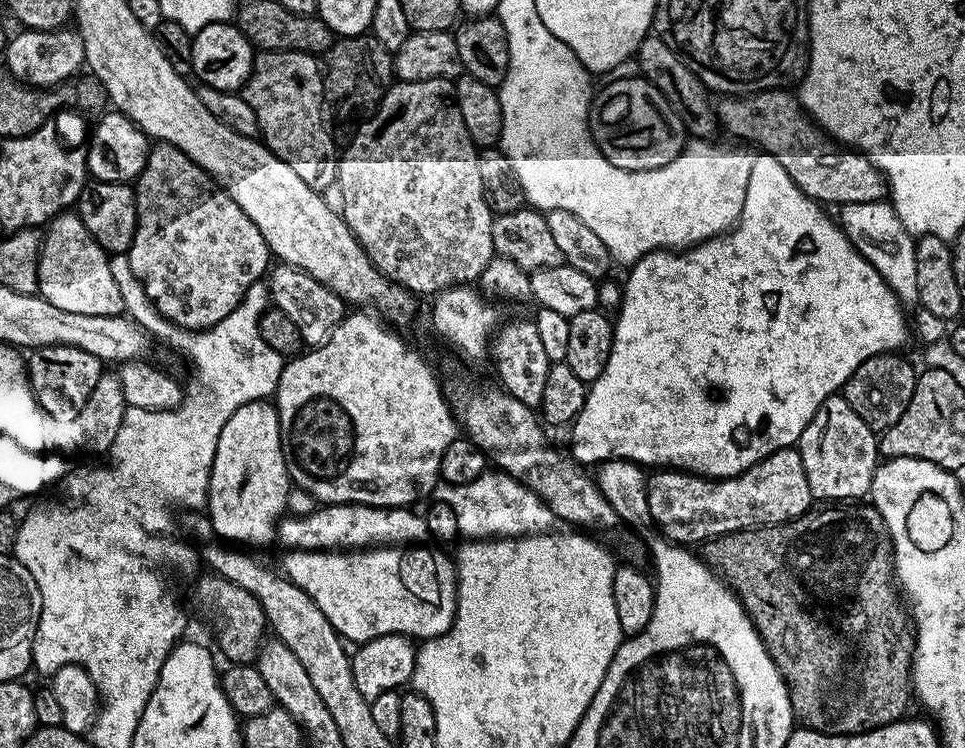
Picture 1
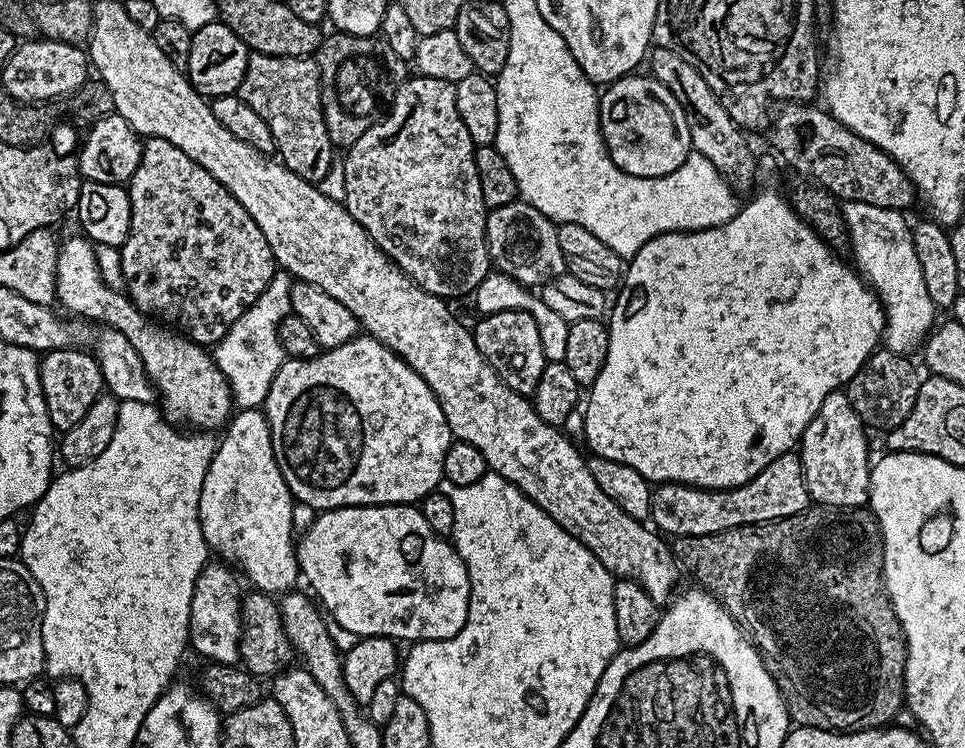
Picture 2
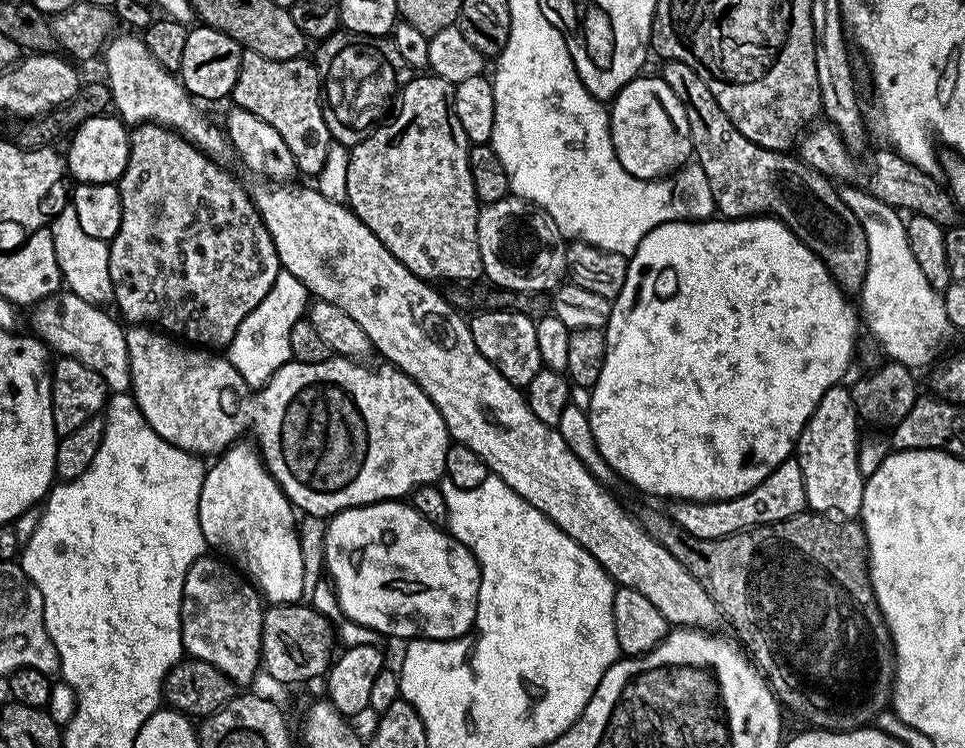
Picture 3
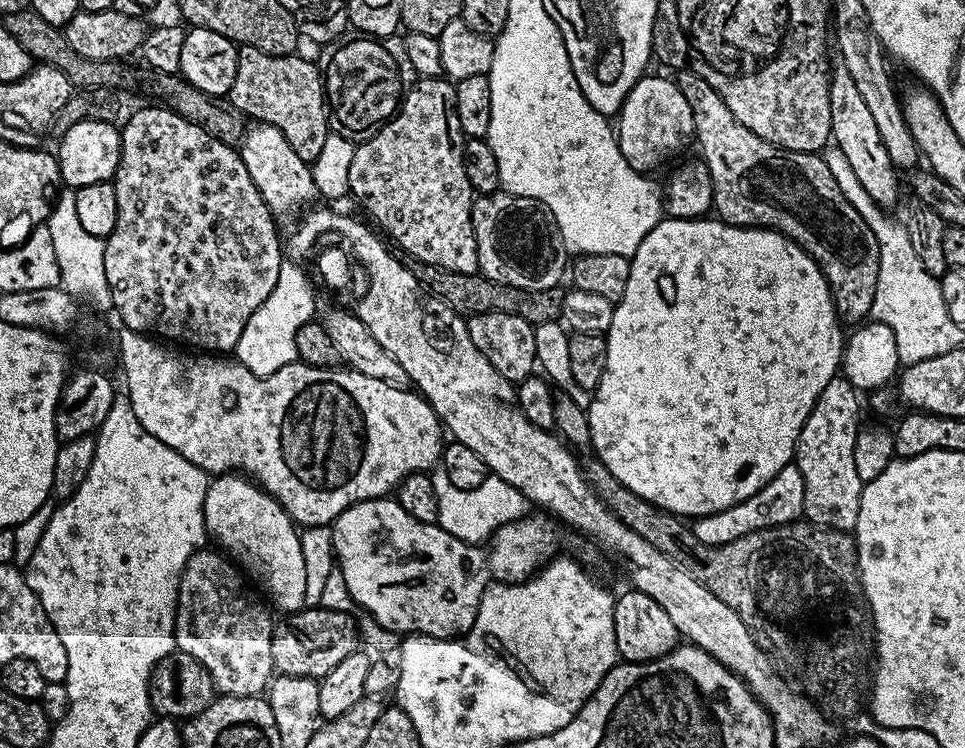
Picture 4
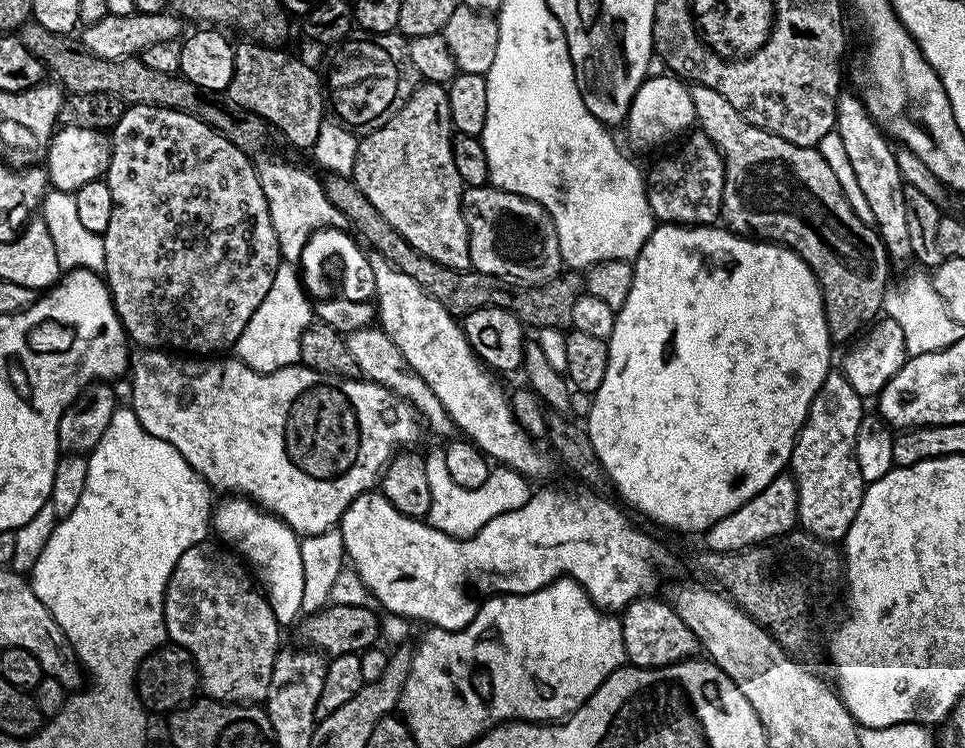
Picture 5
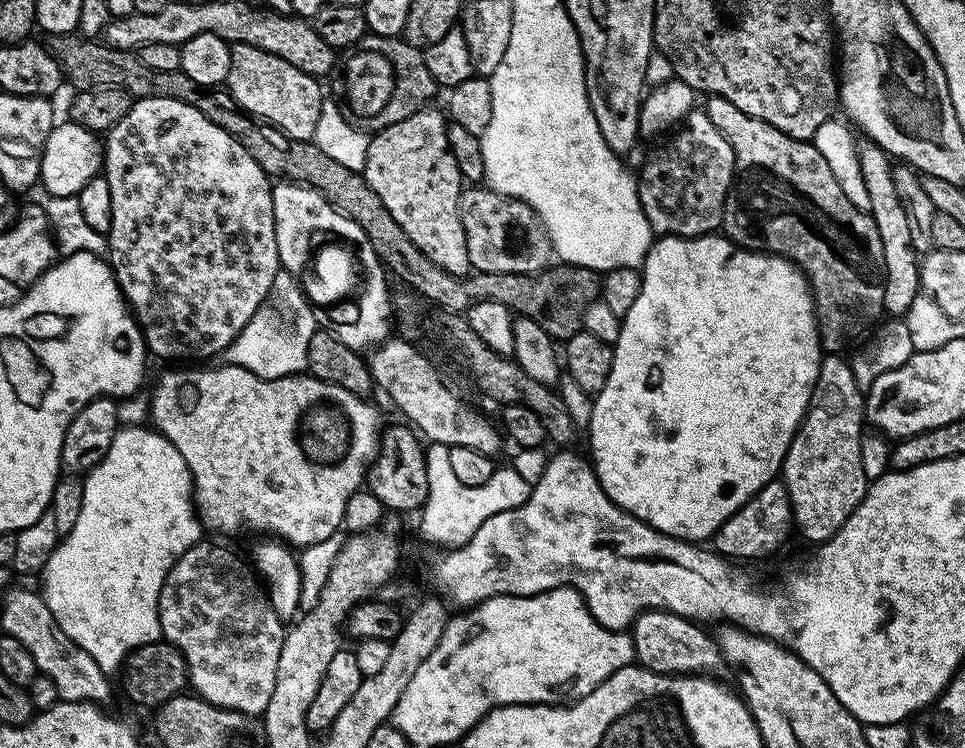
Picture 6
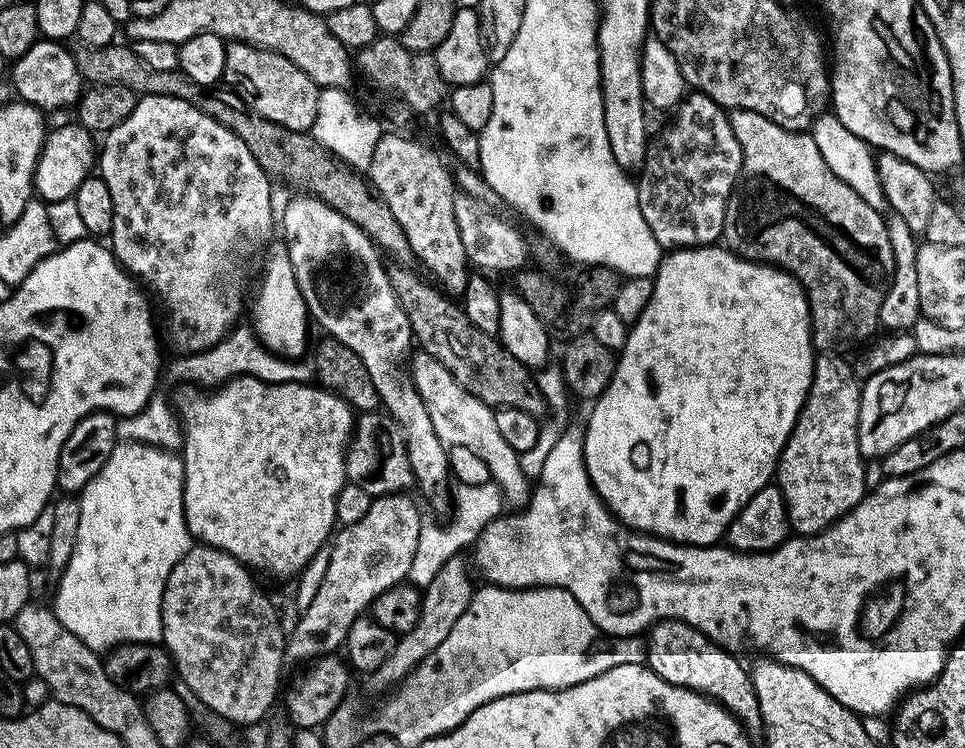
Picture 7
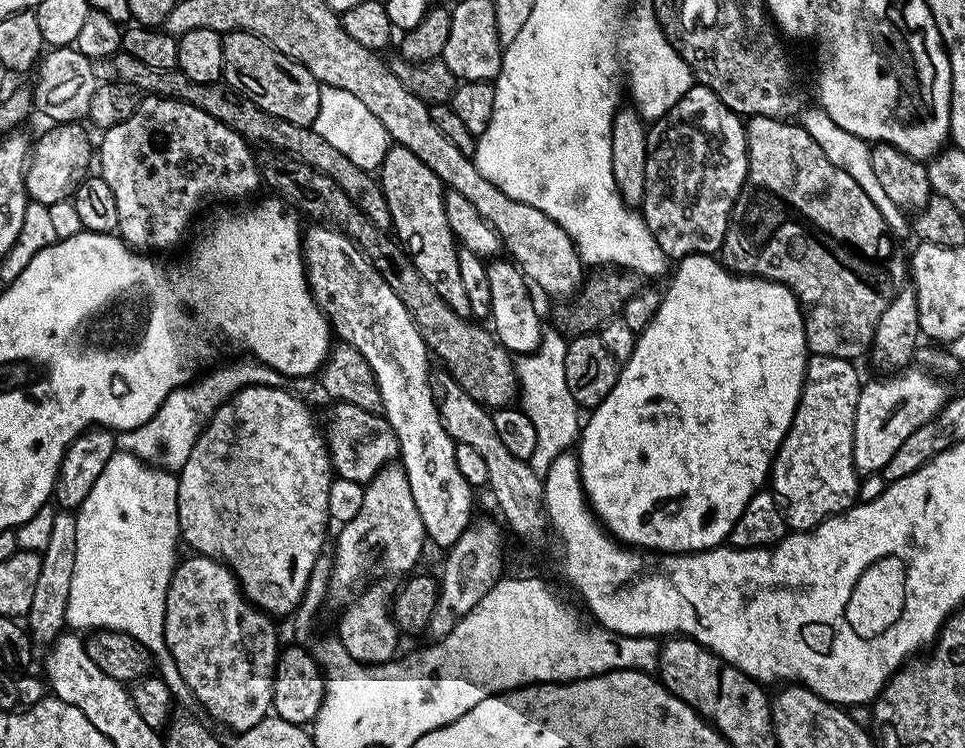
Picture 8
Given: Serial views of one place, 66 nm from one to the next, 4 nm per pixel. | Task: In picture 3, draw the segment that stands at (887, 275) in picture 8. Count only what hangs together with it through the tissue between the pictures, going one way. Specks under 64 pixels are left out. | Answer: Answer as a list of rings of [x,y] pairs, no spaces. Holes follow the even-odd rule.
[[[665,60],[662,67],[662,79],[666,86],[670,86],[670,90],[674,90],[674,94],[678,94],[678,102],[682,102],[686,110],[686,122],[690,122],[692,151],[710,182],[716,212],[730,220],[747,220],[753,216],[773,216],[775,220],[781,220],[803,244],[810,246],[810,250],[818,254],[818,258],[822,258],[822,262],[845,293],[859,293],[864,286],[864,275],[868,269],[868,243],[864,227],[858,222],[854,210],[850,210],[850,206],[846,206],[841,198],[840,188],[829,177],[823,176],[795,155],[763,148],[750,142],[750,138],[738,134],[734,122],[726,118],[720,103],[714,98],[714,94],[710,94],[708,83],[698,78],[698,74],[694,74],[694,70],[686,66],[686,62]]]

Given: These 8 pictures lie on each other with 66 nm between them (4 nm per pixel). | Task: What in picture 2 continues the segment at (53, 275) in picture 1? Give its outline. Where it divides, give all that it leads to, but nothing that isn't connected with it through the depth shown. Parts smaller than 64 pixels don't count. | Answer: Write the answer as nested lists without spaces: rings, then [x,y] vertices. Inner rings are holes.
[[[76,234],[73,240],[63,241],[59,245],[55,299],[60,304],[61,302],[64,303],[70,311],[77,312],[77,317],[104,320],[100,322],[103,322],[109,328],[114,328],[116,331],[126,334],[130,346],[134,346],[134,350],[138,350],[142,366],[146,370],[150,382],[156,387],[159,399],[161,401],[164,399],[162,415],[169,424],[173,426],[187,426],[192,430],[216,430],[212,428],[220,430],[227,425],[234,412],[232,387],[228,385],[228,379],[224,377],[219,366],[215,364],[213,357],[209,353],[207,356],[204,353],[207,351],[201,345],[193,342],[193,340],[189,340],[188,337],[180,335],[175,330],[165,330],[159,323],[153,322],[132,305],[132,301],[128,299],[123,291],[111,288],[104,281],[102,274],[98,270],[96,248],[92,241],[83,235]]]

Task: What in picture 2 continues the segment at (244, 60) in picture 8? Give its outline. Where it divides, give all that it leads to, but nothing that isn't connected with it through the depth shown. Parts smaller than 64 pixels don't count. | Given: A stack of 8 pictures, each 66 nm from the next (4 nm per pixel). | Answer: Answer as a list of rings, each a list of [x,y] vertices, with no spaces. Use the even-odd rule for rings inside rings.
[[[252,52],[238,95],[258,118],[262,118],[262,122],[266,122],[266,126],[270,126],[279,163],[309,184],[317,185],[326,177],[334,161],[334,145],[326,130],[324,107],[320,104],[320,68],[315,59]]]

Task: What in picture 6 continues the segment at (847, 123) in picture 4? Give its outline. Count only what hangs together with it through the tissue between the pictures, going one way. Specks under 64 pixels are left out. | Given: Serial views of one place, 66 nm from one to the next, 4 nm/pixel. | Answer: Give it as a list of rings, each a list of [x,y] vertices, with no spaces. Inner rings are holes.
[[[864,138],[856,145],[858,166],[862,170],[862,182],[866,184],[866,194],[870,194],[870,206],[867,211],[874,226],[878,226],[878,238],[882,238],[882,254],[886,258],[884,267],[884,312],[892,318],[907,317],[910,306],[916,296],[921,295],[920,262],[921,257],[914,250],[910,239],[910,221],[906,219],[906,210],[894,190],[894,164],[887,152],[882,151],[874,141]]]

